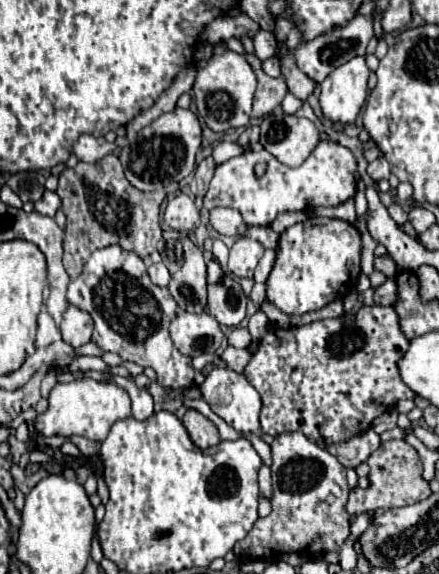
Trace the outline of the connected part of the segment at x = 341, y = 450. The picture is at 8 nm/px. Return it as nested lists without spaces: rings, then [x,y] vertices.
[[[365,430],[361,434],[357,434],[355,438],[341,442],[341,444],[325,444],[325,450],[335,454],[337,460],[343,466],[359,466],[361,462],[365,462],[369,458],[371,452],[375,452],[381,446],[381,438],[375,430]]]

